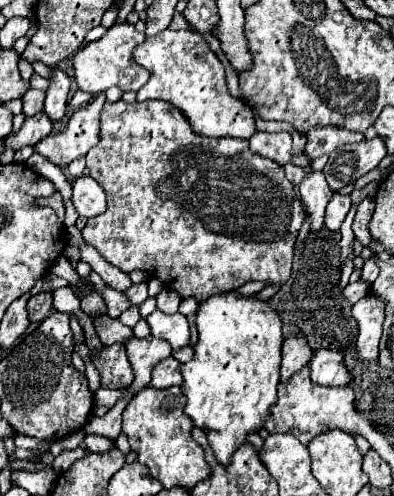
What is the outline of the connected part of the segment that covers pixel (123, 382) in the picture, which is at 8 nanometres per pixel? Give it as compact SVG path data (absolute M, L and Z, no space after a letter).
M103 345L101 349L89 351L89 359L101 375L101 387L105 389L125 389L131 387L135 375L127 359L125 345Z

